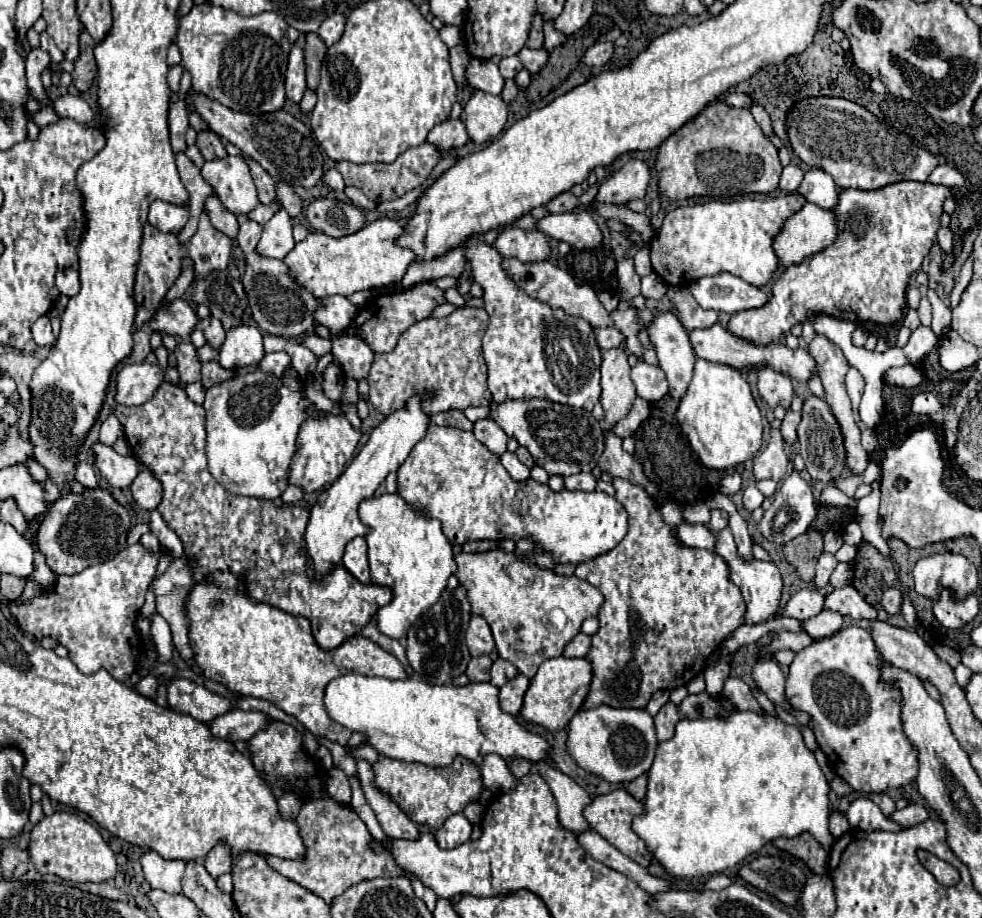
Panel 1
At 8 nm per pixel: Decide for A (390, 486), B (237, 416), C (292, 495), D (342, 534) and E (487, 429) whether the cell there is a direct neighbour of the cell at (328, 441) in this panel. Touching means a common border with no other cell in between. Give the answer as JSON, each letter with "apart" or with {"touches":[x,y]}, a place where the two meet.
{"A":"apart","B":{"touches":[298,444]},"C":{"touches":[299,486]},"D":{"touches":[335,480]},"E":"apart"}

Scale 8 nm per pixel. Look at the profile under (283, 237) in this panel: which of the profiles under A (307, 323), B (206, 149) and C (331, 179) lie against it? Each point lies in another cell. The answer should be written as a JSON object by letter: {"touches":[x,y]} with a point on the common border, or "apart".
{"A":{"touches":[259,254]},"B":"apart","C":"apart"}

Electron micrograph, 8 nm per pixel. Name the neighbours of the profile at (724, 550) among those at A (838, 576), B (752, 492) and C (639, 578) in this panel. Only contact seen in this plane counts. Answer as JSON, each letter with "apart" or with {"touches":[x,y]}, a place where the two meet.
{"A":"apart","B":"apart","C":{"touches":[734,584]}}

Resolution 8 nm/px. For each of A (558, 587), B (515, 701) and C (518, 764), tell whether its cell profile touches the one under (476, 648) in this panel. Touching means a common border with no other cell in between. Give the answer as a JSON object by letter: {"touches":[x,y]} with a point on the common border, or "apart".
{"A":{"touches":[488,626]},"B":"apart","C":"apart"}

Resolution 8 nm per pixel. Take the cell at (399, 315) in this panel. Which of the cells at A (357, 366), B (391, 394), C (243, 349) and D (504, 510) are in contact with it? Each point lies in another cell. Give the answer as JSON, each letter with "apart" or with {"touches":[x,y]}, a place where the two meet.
{"A":{"touches":[362,340]},"B":{"touches":[401,334]},"C":"apart","D":"apart"}

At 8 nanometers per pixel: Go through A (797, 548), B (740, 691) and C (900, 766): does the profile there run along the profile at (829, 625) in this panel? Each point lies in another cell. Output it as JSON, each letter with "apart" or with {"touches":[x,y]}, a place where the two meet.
{"A":"apart","B":"apart","C":{"touches":[828,636]}}

